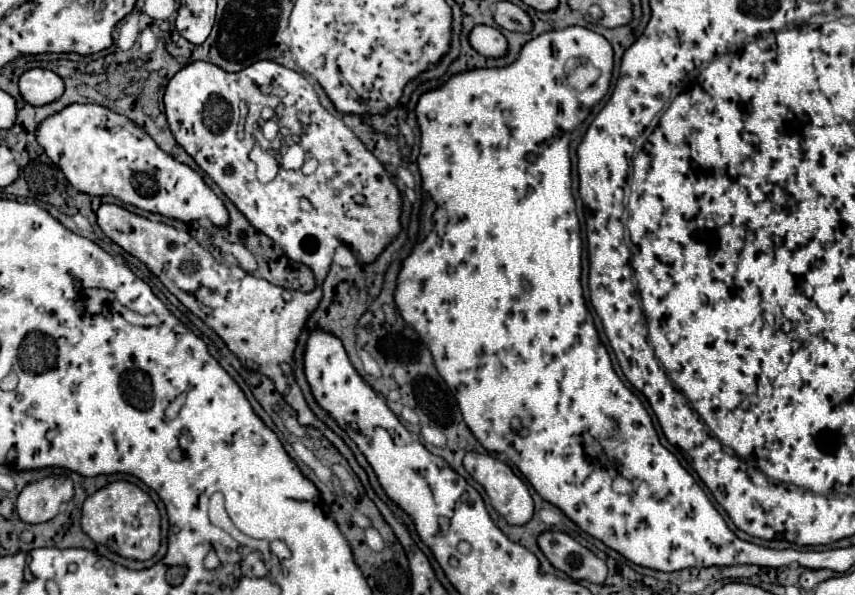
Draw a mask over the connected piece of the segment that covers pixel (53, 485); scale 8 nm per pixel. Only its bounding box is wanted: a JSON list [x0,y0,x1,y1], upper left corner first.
[17,476,73,524]

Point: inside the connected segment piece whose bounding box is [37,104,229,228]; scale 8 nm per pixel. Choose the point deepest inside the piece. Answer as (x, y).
(101, 152)

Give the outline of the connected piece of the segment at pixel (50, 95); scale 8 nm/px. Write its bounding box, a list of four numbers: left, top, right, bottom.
[19,68,63,106]

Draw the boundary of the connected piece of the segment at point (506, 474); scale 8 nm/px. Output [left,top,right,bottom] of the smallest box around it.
[463,452,533,526]

